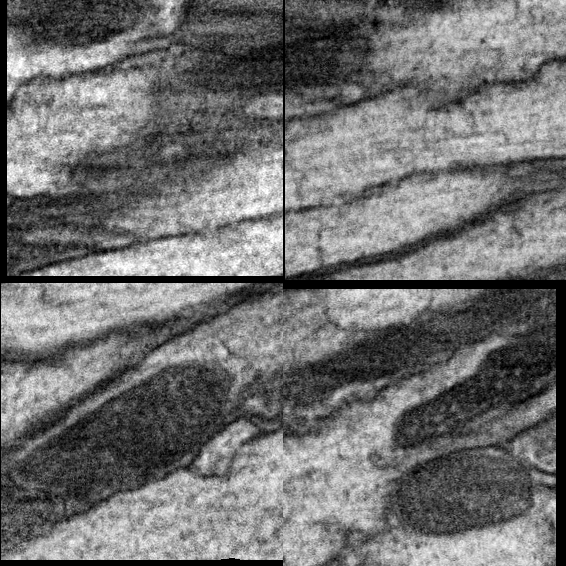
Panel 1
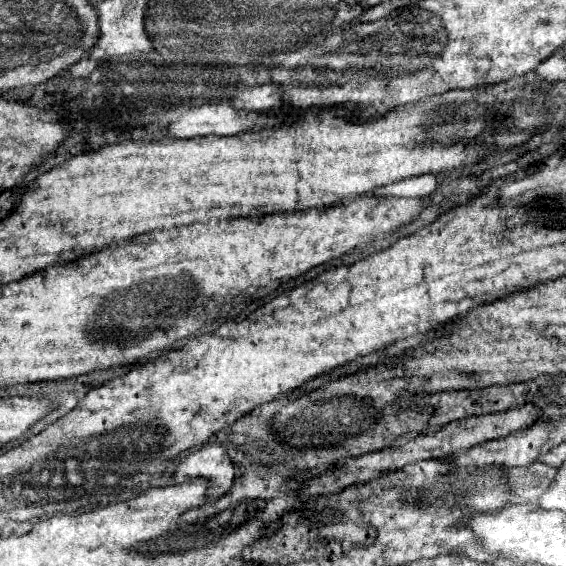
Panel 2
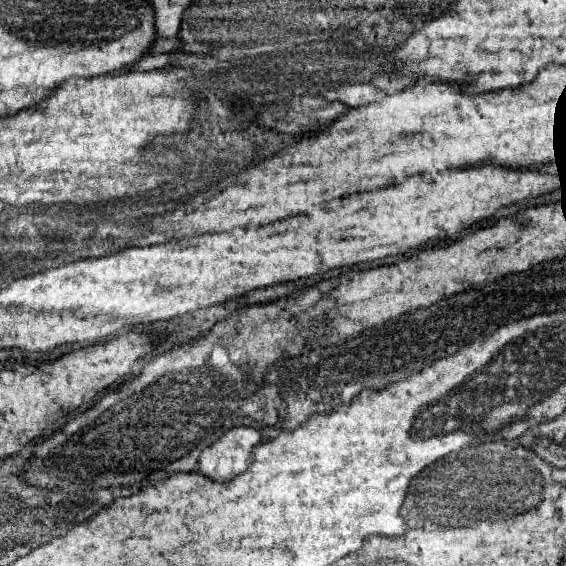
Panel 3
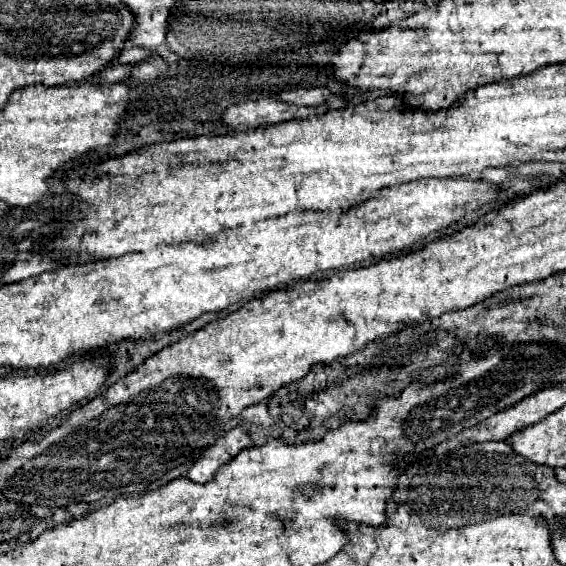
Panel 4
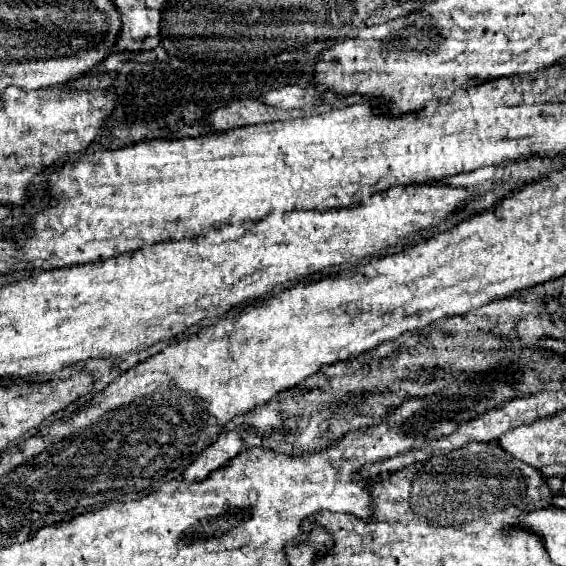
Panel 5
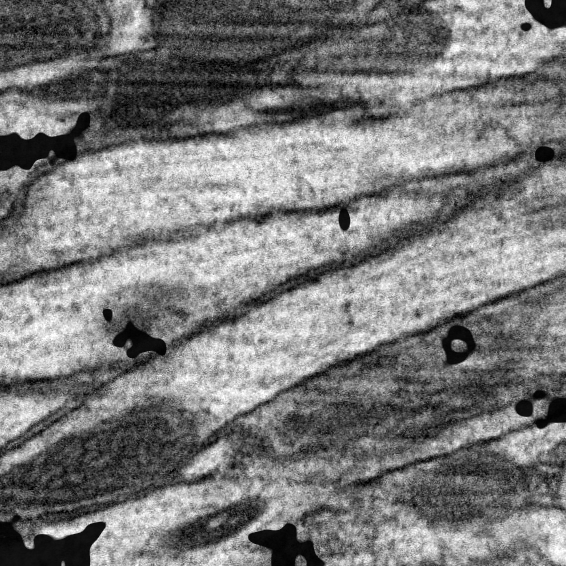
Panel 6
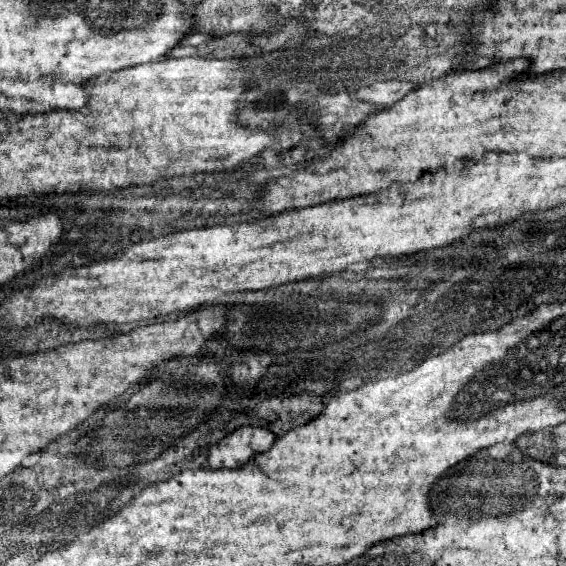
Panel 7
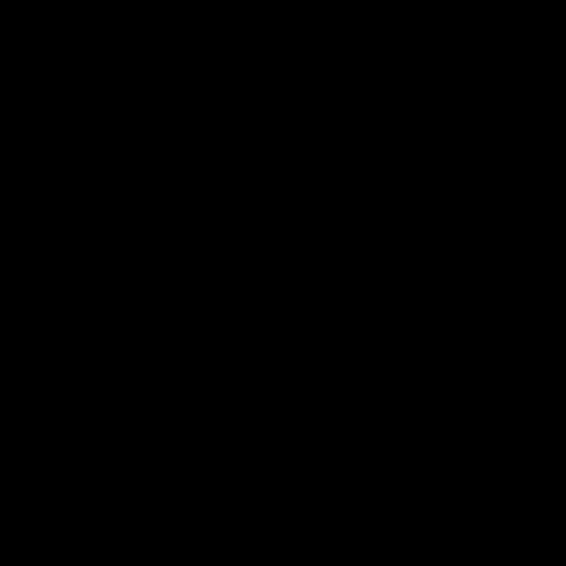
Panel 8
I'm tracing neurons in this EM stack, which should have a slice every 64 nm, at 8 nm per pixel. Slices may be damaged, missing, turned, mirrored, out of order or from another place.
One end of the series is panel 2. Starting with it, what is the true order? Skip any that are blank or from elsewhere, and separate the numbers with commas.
2, 6, 5, 4, 1, 3, 7

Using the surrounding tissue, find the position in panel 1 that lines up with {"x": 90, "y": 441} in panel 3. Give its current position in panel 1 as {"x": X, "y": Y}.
{"x": 90, "y": 434}

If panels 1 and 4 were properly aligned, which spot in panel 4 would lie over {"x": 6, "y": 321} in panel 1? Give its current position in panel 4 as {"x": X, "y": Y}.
{"x": 6, "y": 328}

